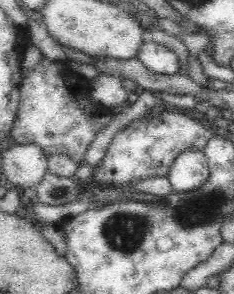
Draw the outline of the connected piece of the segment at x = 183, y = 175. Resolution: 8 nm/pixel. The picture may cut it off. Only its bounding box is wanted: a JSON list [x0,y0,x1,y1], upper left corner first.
[165,147,210,192]

